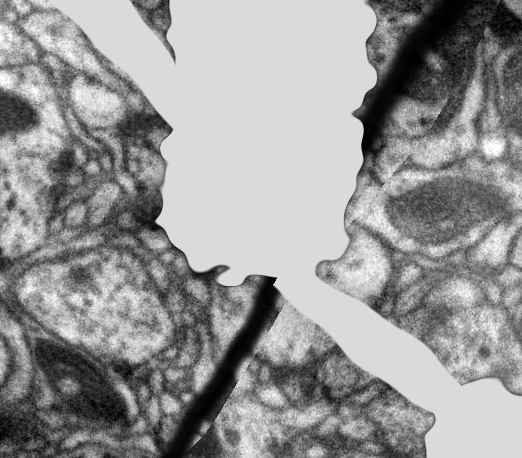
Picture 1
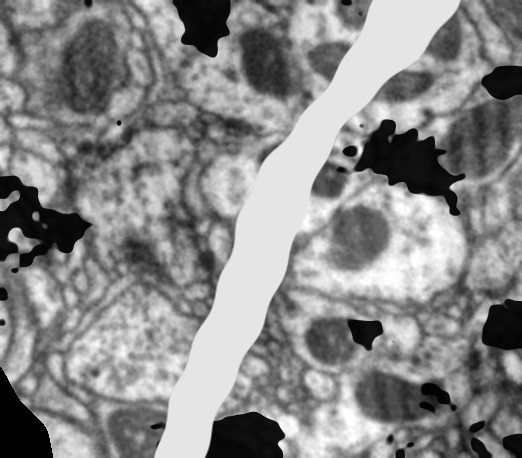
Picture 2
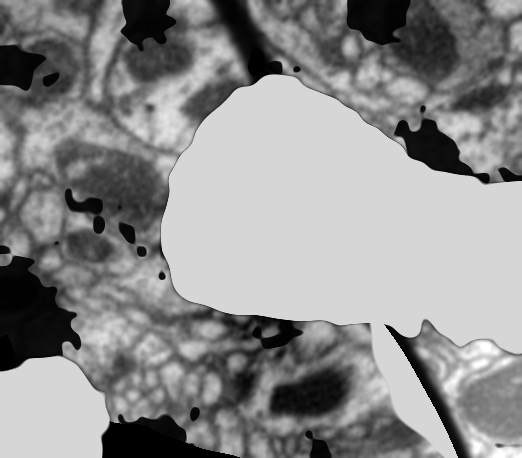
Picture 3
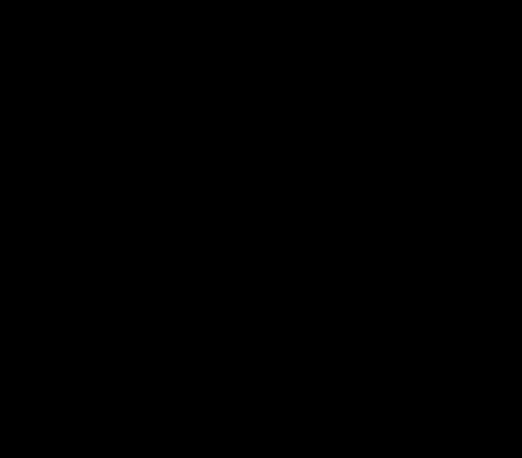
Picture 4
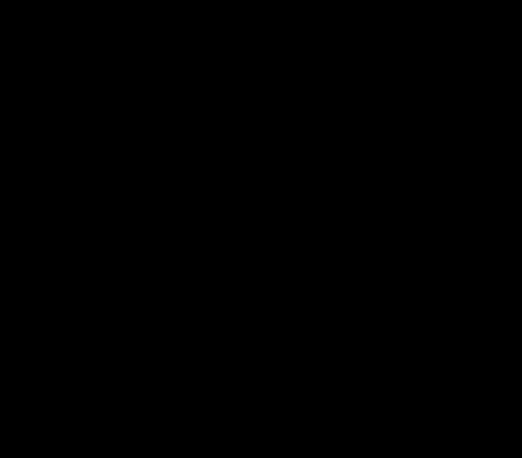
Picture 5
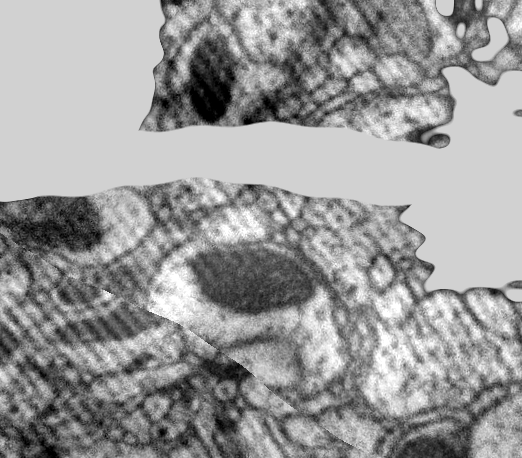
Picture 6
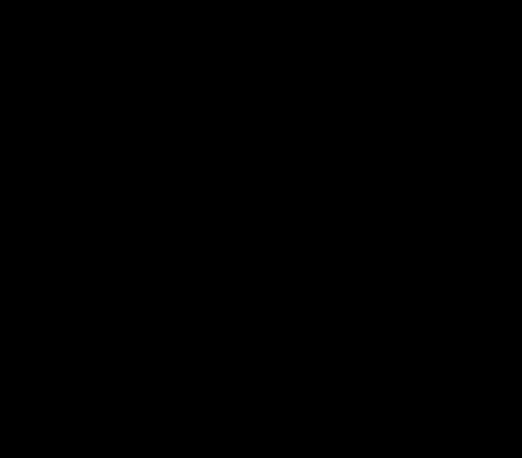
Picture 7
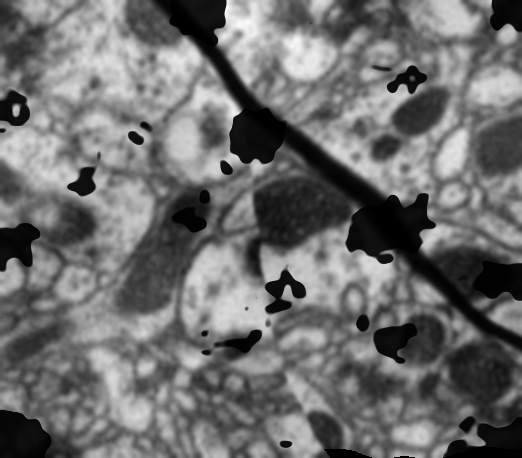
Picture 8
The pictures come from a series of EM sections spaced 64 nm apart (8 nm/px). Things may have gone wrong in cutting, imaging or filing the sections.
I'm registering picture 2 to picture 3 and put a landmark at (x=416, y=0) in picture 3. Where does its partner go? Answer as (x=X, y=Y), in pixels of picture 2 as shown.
(x=86, y=25)

